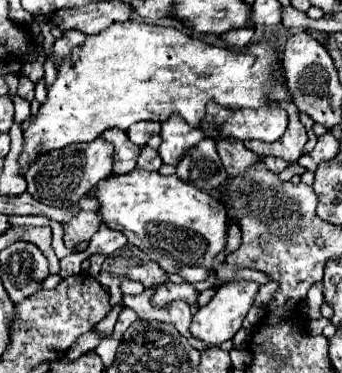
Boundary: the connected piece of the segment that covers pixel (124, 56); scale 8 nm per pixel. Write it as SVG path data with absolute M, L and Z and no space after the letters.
M136 19L116 23L104 33L90 35L80 47L72 49L72 55L58 67L58 77L48 89L46 103L40 105L38 115L32 119L30 127L24 129L26 143L24 153L20 155L22 173L30 163L36 161L40 153L60 149L78 141L92 141L110 127L120 127L122 131L126 131L132 123L162 123L170 115L180 115L188 125L198 127L206 117L208 101L214 101L224 109L260 109L264 105L280 105L282 101L292 101L282 71L282 49L278 45L278 37L262 37L260 41L246 45L244 49L224 49L196 39L176 27L162 27Z

